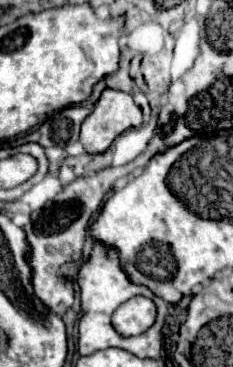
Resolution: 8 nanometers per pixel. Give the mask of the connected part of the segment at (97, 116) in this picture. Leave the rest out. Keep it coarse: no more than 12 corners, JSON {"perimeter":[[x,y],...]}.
{"perimeter":[[106,88],[82,122],[80,144],[104,154],[142,124],[132,94]]}

